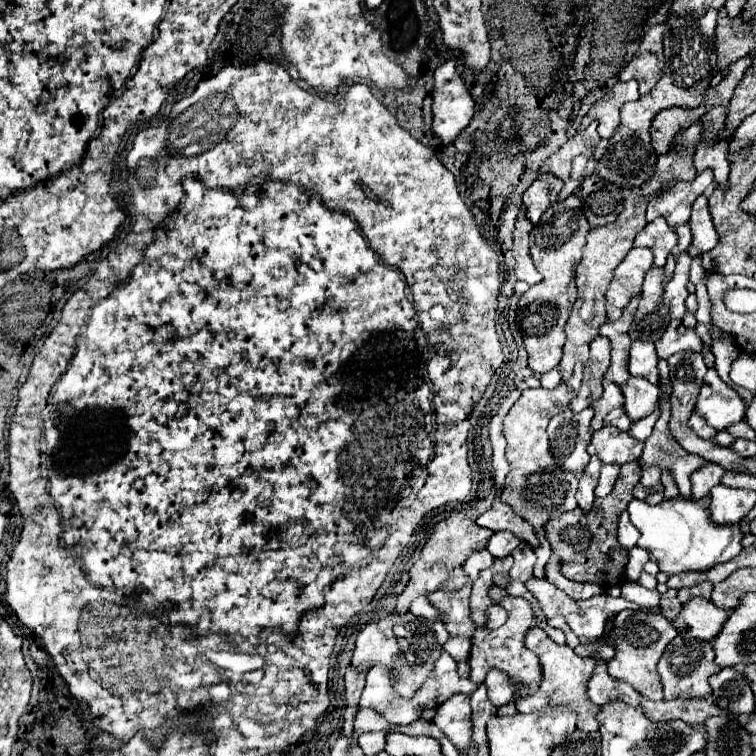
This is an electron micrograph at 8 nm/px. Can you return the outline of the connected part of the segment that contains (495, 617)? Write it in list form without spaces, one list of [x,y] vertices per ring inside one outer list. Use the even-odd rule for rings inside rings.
[[[493,604],[487,612],[487,624],[491,624],[491,628],[497,628],[505,624],[505,620],[507,620],[507,612],[499,604]]]

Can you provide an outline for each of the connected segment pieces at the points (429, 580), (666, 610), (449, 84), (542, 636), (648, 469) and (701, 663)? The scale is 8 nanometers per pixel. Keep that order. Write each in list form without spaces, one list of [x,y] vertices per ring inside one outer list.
[[[493,490],[491,494],[473,504],[467,510],[453,512],[449,518],[441,520],[441,522],[435,526],[431,538],[429,538],[427,544],[423,546],[421,558],[413,564],[413,568],[411,568],[411,572],[409,572],[409,582],[407,582],[403,594],[397,598],[397,608],[395,608],[397,614],[409,612],[411,602],[413,602],[415,598],[419,598],[419,596],[427,596],[427,594],[437,592],[437,590],[455,592],[455,590],[463,588],[463,586],[469,582],[469,578],[463,574],[463,564],[465,564],[465,560],[467,560],[473,552],[485,550],[489,538],[493,536],[493,532],[491,532],[489,528],[477,526],[476,519],[478,515],[483,514],[491,508],[495,497],[496,492]]]
[[[669,588],[665,594],[661,594],[661,614],[667,618],[667,620],[673,620],[679,616],[681,612],[681,602],[677,600],[677,590]]]
[[[451,58],[435,68],[433,132],[443,140],[443,144],[451,144],[469,124],[473,112],[475,102],[465,80],[457,74],[457,60]]]
[[[531,628],[525,636],[525,644],[529,650],[533,650],[539,660],[541,660],[541,668],[543,668],[543,680],[541,680],[541,690],[543,694],[549,698],[549,706],[569,706],[575,714],[577,714],[577,728],[583,732],[595,732],[599,730],[599,724],[595,720],[597,712],[601,710],[601,706],[593,704],[587,696],[587,682],[589,676],[593,676],[593,668],[595,668],[595,660],[593,658],[581,658],[577,656],[569,646],[559,646],[555,644],[543,628]]]
[[[645,466],[643,468],[643,476],[641,476],[641,484],[643,486],[659,484],[659,476],[661,476],[661,470],[657,466]]]
[[[675,636],[673,642],[665,648],[661,662],[659,662],[659,676],[665,688],[665,700],[675,700],[675,698],[707,698],[711,696],[709,688],[709,676],[717,674],[721,668],[713,662],[715,652],[711,648],[711,642],[705,640],[685,640],[681,636]]]

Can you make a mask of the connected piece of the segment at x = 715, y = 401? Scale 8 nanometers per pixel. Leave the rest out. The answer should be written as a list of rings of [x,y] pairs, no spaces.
[[[709,368],[705,376],[705,386],[699,392],[695,412],[701,414],[709,422],[709,426],[725,430],[741,422],[745,418],[745,410],[747,406],[741,396],[725,382],[721,382],[715,368]]]

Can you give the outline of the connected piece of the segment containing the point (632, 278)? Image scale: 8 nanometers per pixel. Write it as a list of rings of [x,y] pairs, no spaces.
[[[633,248],[615,270],[615,278],[607,290],[607,318],[621,318],[623,308],[633,296],[641,294],[641,284],[647,270],[653,266],[653,252],[649,248]]]

